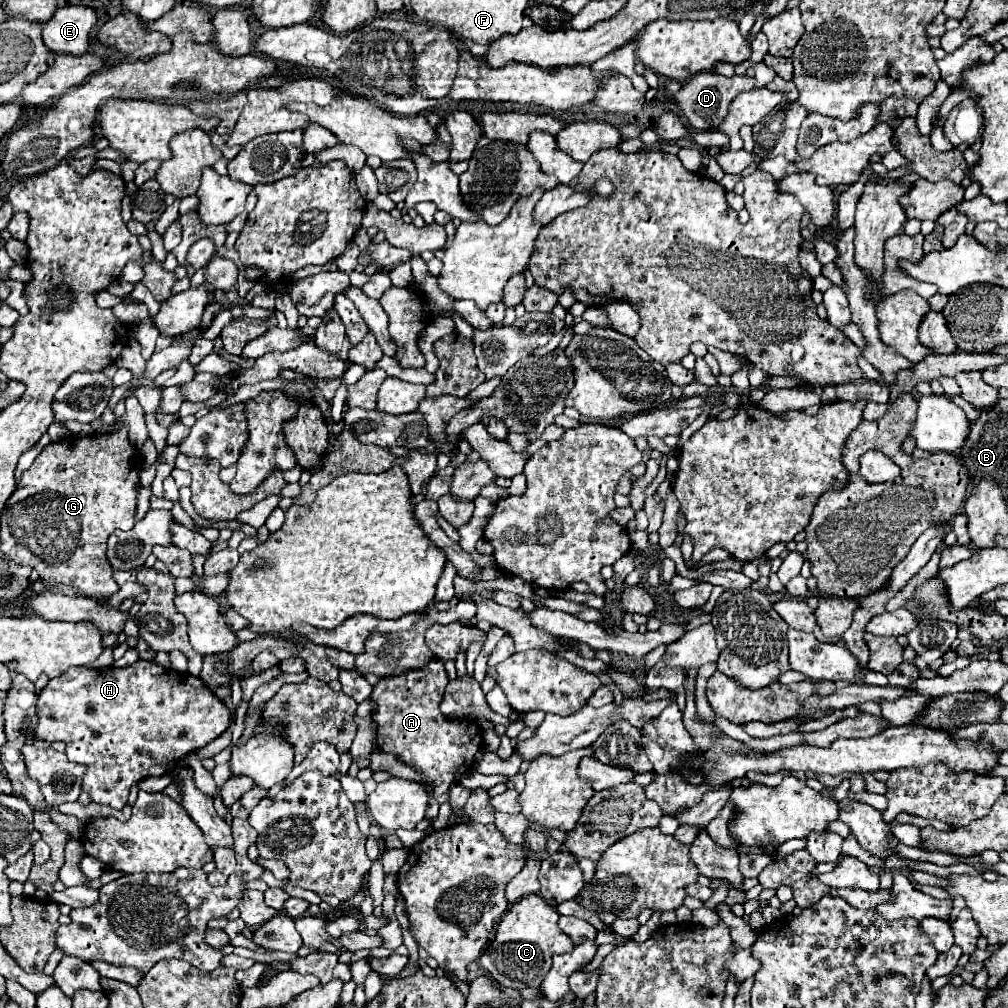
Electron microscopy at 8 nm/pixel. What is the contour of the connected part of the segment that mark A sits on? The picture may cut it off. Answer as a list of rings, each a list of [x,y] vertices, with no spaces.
[[[434,658],[426,668],[380,678],[370,694],[370,700],[376,704],[372,720],[376,722],[378,748],[398,756],[400,762],[422,774],[426,788],[440,804],[448,802],[448,788],[472,766],[474,754],[482,746],[482,730],[476,722],[446,718],[438,710],[446,684],[444,662]]]

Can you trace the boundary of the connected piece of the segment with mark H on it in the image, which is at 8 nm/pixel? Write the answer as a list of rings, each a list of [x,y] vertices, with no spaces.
[[[138,660],[126,668],[86,668],[72,666],[62,676],[52,678],[38,696],[38,726],[36,740],[54,742],[62,740],[66,744],[68,760],[82,762],[88,766],[84,774],[82,792],[90,794],[92,802],[108,804],[120,810],[128,800],[128,790],[132,784],[148,776],[162,776],[174,768],[182,756],[198,750],[218,738],[232,720],[230,708],[196,676],[166,670],[156,662]]]

